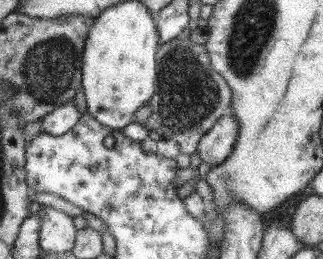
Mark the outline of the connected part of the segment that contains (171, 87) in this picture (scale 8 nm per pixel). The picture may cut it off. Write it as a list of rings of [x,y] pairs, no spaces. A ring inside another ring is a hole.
[[[174,38],[163,43],[158,48],[156,58],[158,63],[158,73],[155,81],[155,92],[150,98],[153,114],[146,120],[148,130],[158,132],[165,140],[175,140],[180,145],[180,152],[192,155],[198,150],[201,138],[209,132],[213,125],[225,115],[232,112],[232,90],[227,81],[210,66],[207,60],[208,52],[205,45],[197,44],[189,39]]]

